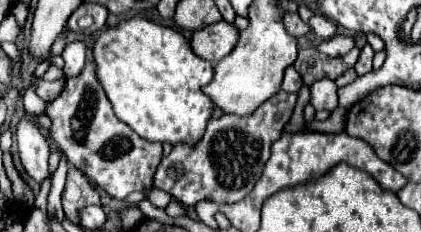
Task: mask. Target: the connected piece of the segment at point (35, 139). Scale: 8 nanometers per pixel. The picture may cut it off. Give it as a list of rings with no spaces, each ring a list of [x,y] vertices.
[[[26,113],[17,123],[17,143],[25,171],[41,183],[49,175],[49,139],[39,131],[37,123]]]

